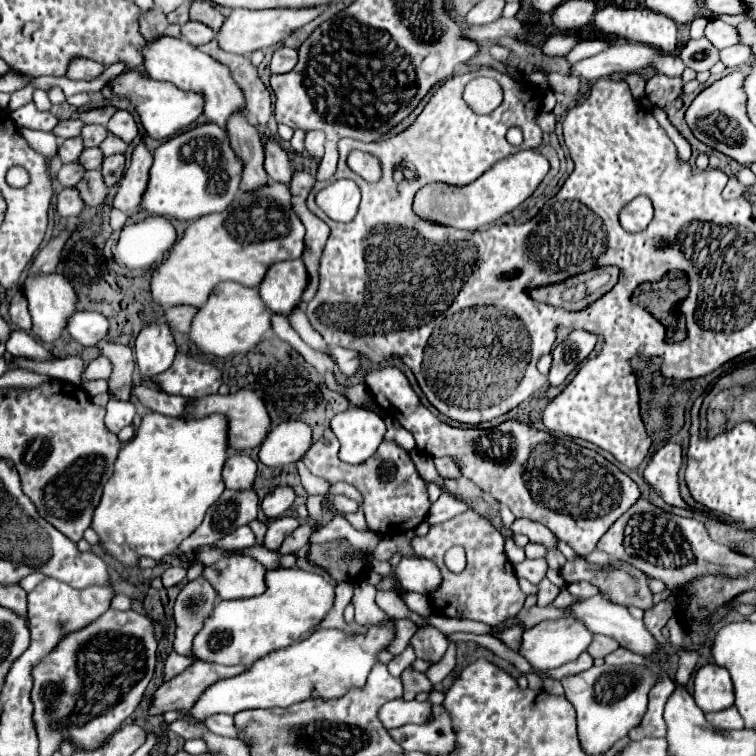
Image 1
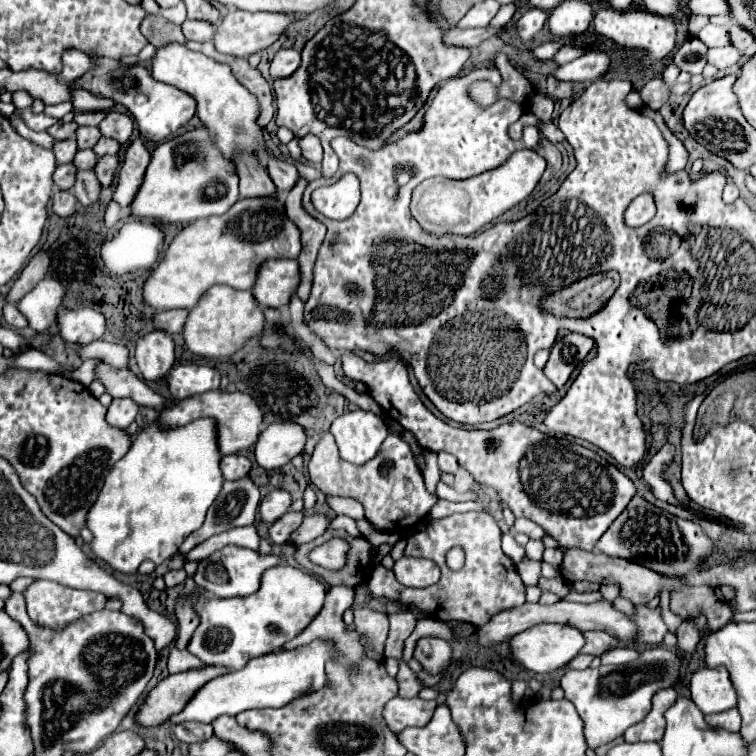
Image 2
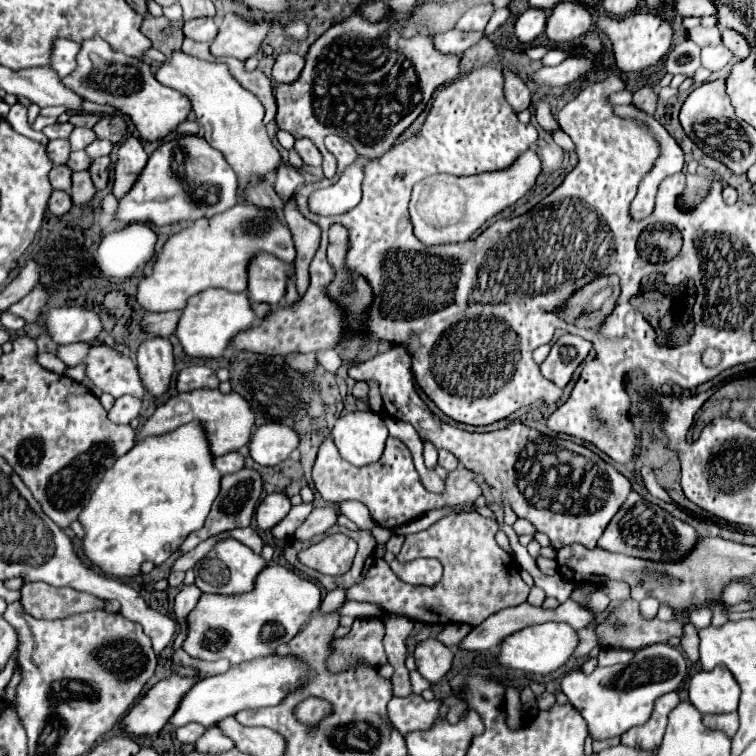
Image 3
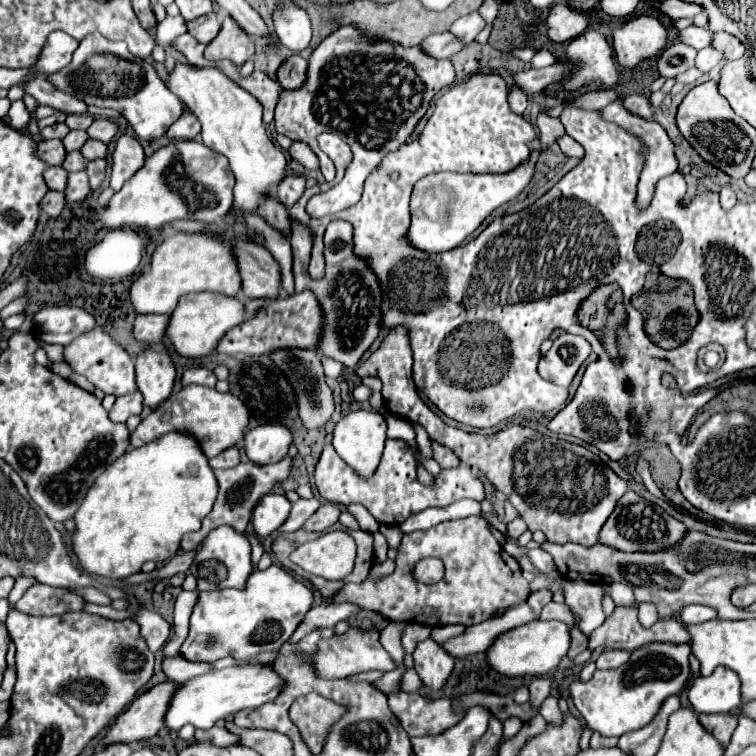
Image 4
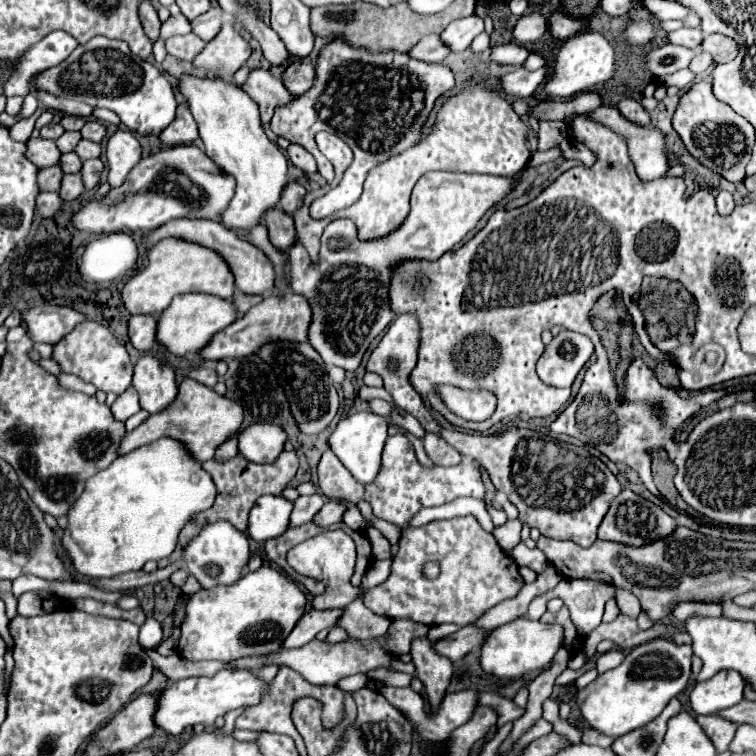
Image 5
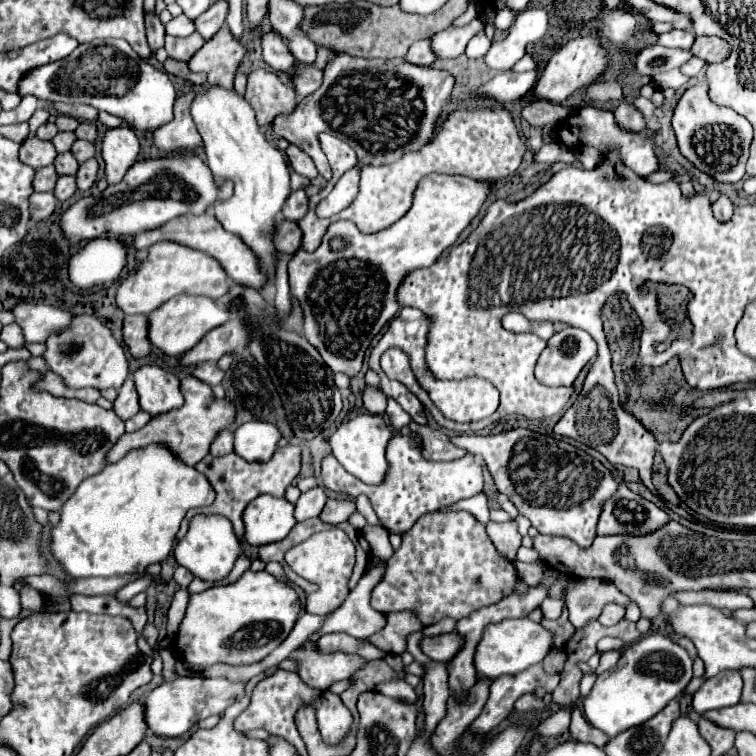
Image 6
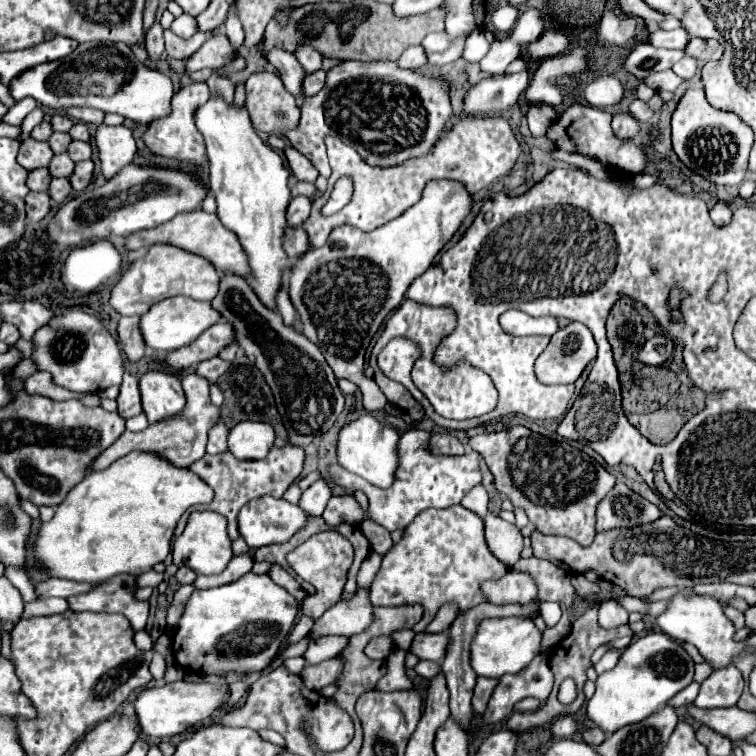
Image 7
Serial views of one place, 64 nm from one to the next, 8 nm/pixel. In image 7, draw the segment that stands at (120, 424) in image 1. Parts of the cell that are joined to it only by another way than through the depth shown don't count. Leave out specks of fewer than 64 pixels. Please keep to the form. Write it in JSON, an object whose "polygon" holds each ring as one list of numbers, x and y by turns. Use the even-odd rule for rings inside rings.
{"polygon":[[130,372,124,374,124,382,120,386,120,396,118,396,118,414,122,418,132,418,136,414,142,414,142,404,140,404,140,390,138,390,138,378]]}

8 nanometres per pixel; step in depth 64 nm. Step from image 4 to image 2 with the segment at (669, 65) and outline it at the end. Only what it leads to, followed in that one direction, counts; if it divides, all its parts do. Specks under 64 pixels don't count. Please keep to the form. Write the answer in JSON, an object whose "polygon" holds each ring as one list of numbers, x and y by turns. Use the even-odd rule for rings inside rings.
{"polygon":[[698,38,686,40,672,56,672,64,678,66,682,72,688,74,700,74,706,66,706,44,702,44]]}

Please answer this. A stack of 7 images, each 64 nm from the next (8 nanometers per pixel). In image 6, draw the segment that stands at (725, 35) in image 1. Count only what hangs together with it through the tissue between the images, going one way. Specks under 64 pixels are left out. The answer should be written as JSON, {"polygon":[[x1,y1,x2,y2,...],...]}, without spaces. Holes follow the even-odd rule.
{"polygon":[[670,30,666,34,658,34,658,44,660,46,668,46,668,48,690,50,694,38,696,38,696,34,692,34,692,32,686,32,686,30]]}

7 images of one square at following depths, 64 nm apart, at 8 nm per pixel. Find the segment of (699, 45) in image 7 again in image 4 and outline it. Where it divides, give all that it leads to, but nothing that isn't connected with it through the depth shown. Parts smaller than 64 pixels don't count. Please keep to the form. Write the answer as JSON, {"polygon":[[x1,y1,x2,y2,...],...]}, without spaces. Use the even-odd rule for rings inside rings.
{"polygon":[[716,32,710,46,720,50,724,54,724,60,736,60,744,54,744,46,740,44,740,40,736,40,732,34,726,32]]}

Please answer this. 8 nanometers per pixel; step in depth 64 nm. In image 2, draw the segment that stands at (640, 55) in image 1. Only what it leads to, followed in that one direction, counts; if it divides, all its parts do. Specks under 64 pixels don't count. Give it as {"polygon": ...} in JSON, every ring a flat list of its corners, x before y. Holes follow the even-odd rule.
{"polygon":[[586,52,584,56,558,66,550,76,560,82,592,82,608,70,610,58,604,52]]}

